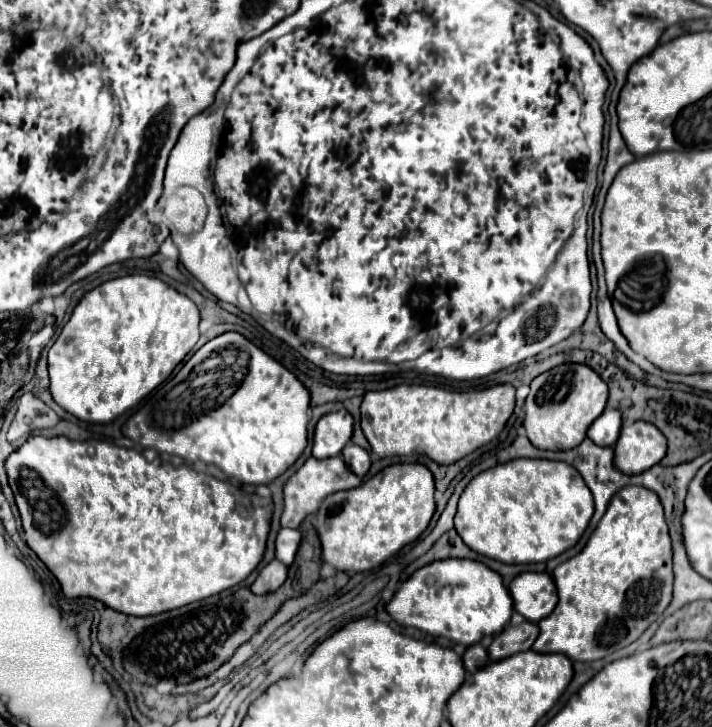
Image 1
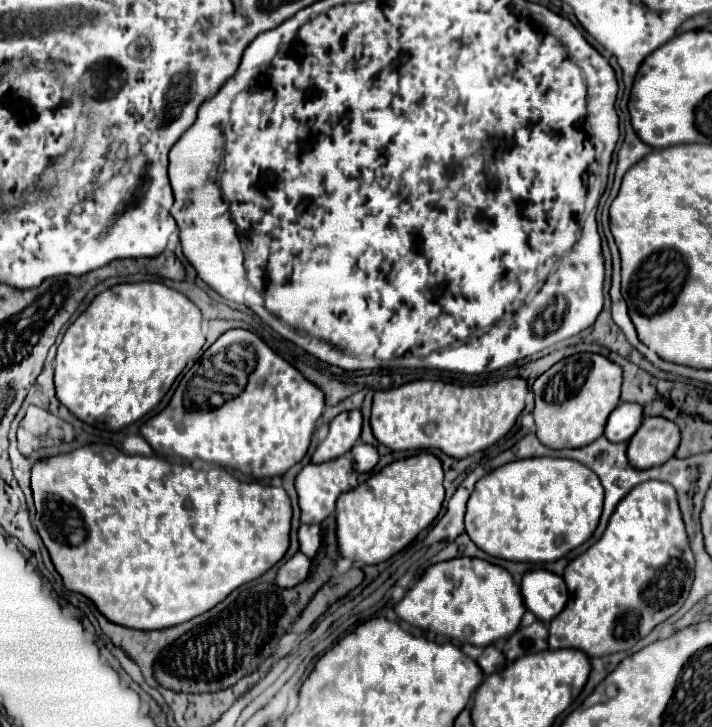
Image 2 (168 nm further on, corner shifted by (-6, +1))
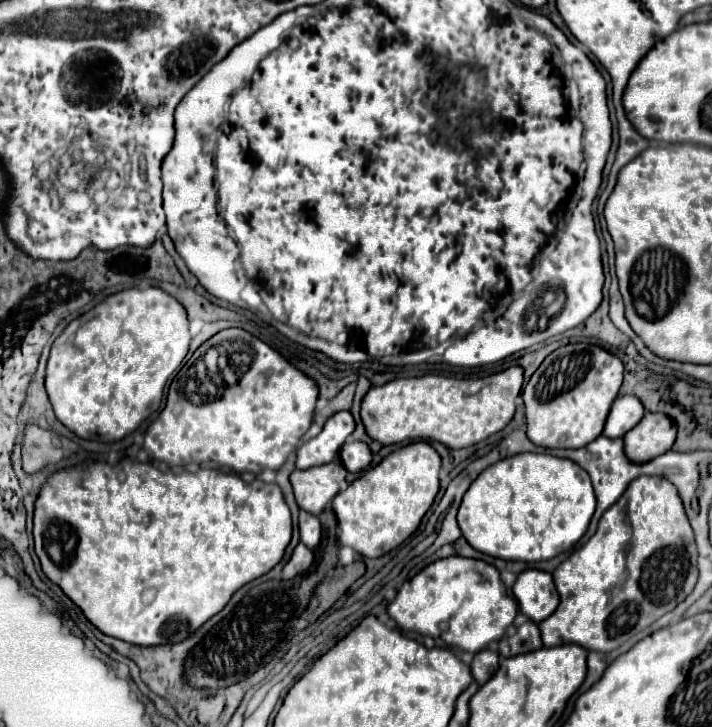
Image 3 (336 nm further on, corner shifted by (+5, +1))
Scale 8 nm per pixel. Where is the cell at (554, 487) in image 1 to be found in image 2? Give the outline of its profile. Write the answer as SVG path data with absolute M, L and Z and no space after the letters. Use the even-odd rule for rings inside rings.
M525 458L499 466L483 476L467 502L465 532L489 556L513 562L555 562L589 540L603 510L603 486L595 472L569 458ZM561 538L561 544L555 540Z

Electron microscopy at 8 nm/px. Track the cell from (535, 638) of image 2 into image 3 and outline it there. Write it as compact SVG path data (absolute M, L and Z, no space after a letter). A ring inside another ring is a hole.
M524 622L516 634L506 636L498 642L498 652L500 656L518 656L518 654L526 654L526 652L534 652L542 646L540 640L540 630L534 622Z

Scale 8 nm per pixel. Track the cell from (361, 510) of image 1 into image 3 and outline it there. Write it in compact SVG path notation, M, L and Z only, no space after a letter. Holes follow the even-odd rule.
M426 442L408 444L386 456L332 500L338 520L338 544L354 548L364 558L380 558L400 547L415 533L426 510L432 506L440 488L438 472L440 456Z

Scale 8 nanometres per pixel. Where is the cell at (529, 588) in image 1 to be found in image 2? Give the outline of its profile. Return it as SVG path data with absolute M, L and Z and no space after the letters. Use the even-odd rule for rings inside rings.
M531 570L523 576L521 594L525 606L543 622L551 622L567 604L567 586L549 570Z

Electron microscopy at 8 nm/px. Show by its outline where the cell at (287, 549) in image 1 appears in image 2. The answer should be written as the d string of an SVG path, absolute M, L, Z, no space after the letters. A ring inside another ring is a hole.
M303 524L299 528L299 550L303 550L303 554L313 558L319 544L321 544L321 526L319 524Z

